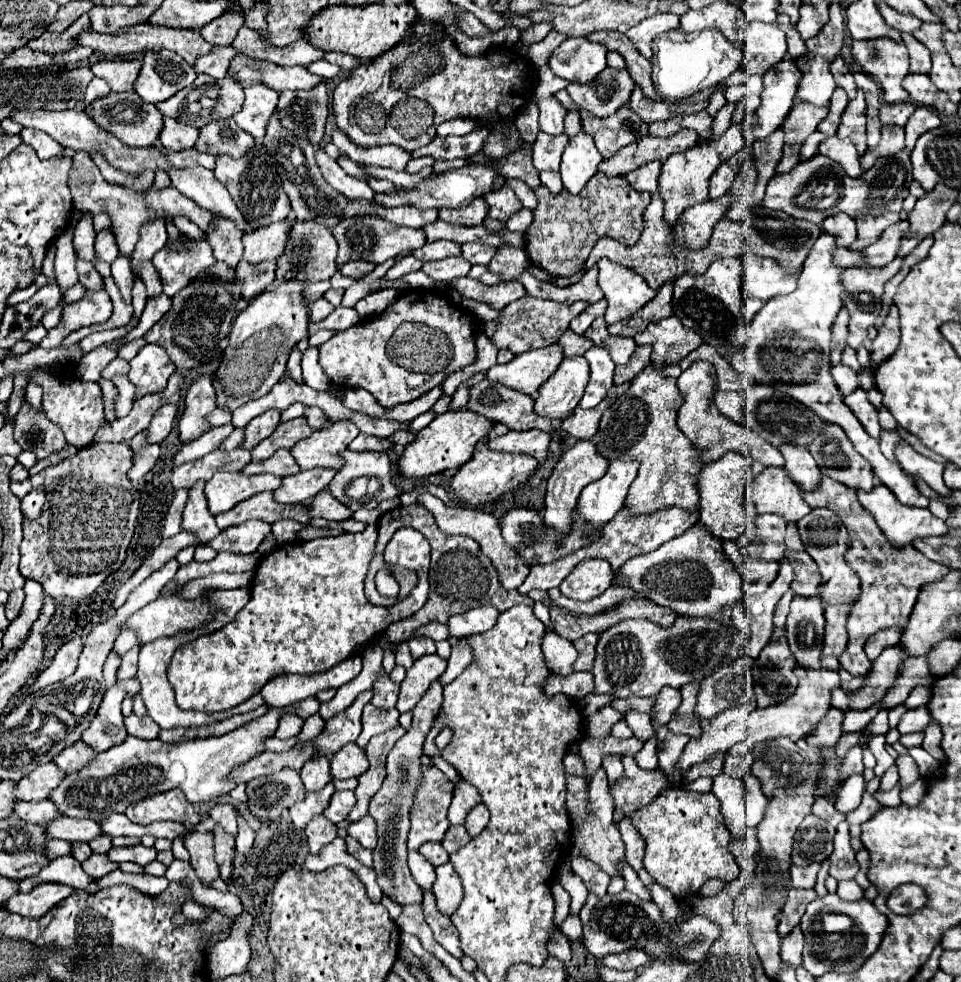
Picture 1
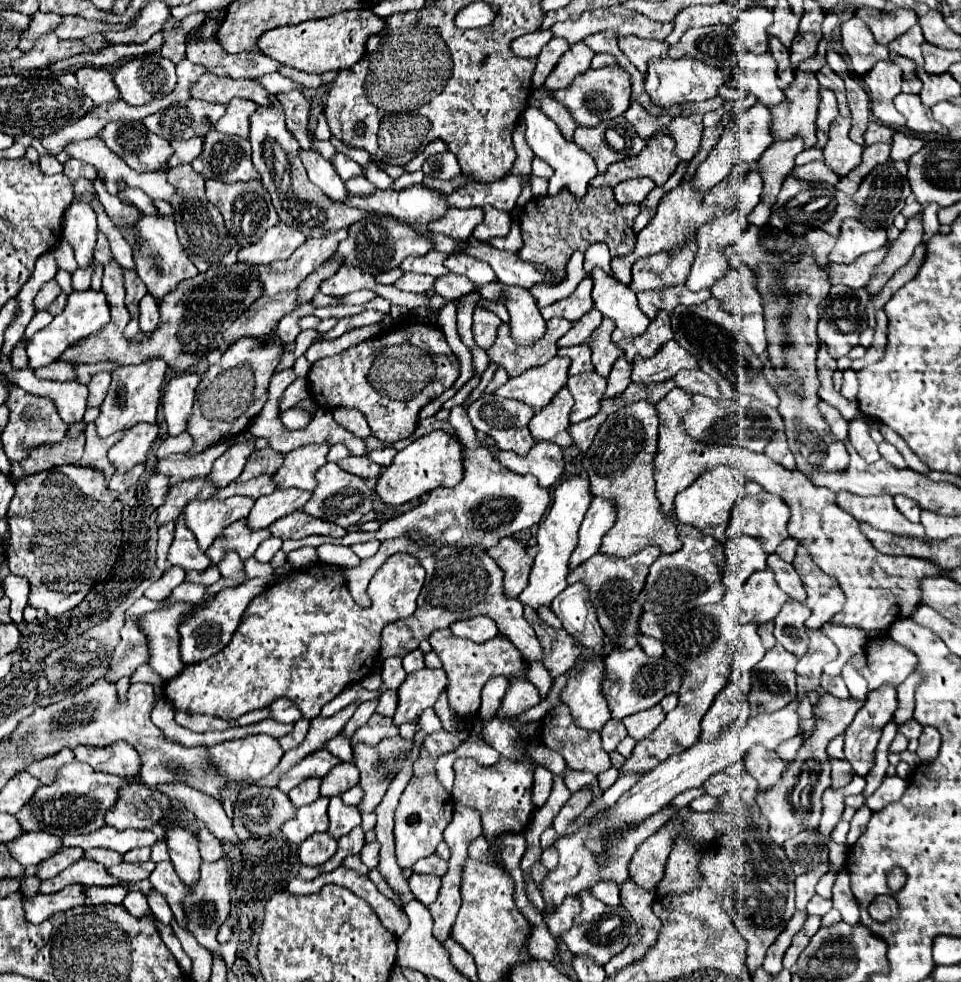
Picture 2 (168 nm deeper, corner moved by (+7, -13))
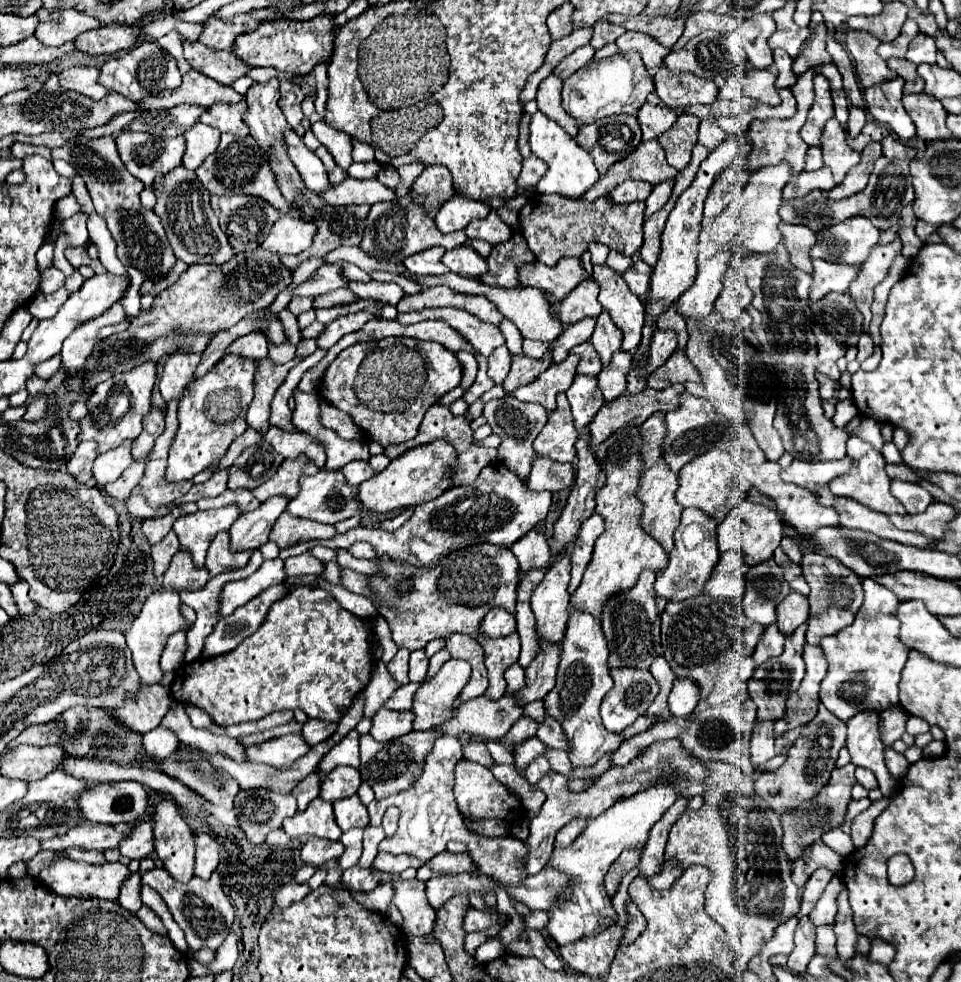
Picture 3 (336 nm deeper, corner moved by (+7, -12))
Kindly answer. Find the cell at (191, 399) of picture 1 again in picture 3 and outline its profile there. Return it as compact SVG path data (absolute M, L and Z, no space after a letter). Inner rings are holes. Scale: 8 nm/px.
M172 352L168 354L160 378L160 392L166 402L172 398L182 398L196 366L200 364L200 354L194 352Z

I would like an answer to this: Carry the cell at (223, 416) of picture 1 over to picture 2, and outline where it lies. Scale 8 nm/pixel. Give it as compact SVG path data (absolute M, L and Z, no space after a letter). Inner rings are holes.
M186 431L180 433L178 437L168 435L168 437L164 439L164 443L158 447L156 457L162 459L162 457L168 457L168 455L172 455L172 453L188 453L188 449L192 449L194 443L196 443L196 441L192 441L192 435L186 433Z

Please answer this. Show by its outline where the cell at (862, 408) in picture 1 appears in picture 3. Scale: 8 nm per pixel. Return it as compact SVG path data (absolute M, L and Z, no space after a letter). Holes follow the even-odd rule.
M852 436L848 440L848 458L852 458L852 472L848 472L848 476L838 476L832 480L832 484L828 484L836 496L852 496L860 504L882 514L906 514L904 506L890 494L890 478L884 470L886 462L878 450L874 450L868 442Z

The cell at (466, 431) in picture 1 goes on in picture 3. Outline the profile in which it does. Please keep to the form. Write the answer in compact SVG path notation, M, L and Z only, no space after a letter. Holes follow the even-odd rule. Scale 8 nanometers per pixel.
M434 440L422 448L414 448L412 452L402 454L400 458L392 460L388 468L364 484L358 486L356 500L360 500L360 506L370 512L392 512L396 508L410 508L424 504L428 500L434 500L442 492L446 492L452 482L444 480L454 472L456 466L456 452L446 440Z

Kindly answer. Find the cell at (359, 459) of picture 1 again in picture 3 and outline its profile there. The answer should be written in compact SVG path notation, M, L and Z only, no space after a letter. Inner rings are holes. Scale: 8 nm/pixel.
M320 470L314 476L302 476L300 478L300 492L296 498L292 498L286 506L286 512L298 518L316 520L320 524L336 524L340 520L346 520L354 516L360 510L360 502L356 500L356 488L352 488L342 472L324 472Z

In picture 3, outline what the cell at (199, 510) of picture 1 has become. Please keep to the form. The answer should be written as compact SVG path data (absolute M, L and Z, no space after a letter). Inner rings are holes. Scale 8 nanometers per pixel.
M176 552L168 572L162 576L162 586L166 590L182 592L182 590L200 590L210 580L206 568L194 568L188 552Z

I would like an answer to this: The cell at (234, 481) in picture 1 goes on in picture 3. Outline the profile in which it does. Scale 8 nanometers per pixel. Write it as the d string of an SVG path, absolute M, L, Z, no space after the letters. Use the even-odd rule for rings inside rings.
M226 506L220 510L194 512L188 516L180 516L174 522L174 534L180 540L180 550L188 550L196 568L204 566L206 550L218 532L230 530L234 520L240 516L238 506Z

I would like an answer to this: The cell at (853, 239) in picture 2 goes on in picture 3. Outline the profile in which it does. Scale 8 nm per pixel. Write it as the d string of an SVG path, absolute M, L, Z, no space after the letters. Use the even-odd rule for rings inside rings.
M854 216L852 220L822 228L816 234L816 246L810 250L810 258L860 266L868 258L870 248L878 244L878 236L880 230L868 218Z

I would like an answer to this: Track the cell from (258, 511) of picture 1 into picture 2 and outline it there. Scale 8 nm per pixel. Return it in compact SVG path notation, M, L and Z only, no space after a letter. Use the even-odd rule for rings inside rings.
M240 519L228 525L216 537L216 541L208 547L206 553L212 559L212 563L218 563L226 551L238 551L240 559L248 559L256 551L256 547L268 537L270 537L270 529L254 531L254 529L248 529L246 519Z

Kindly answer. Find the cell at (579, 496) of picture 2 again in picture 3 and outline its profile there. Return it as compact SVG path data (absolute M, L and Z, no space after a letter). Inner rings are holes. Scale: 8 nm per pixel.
M560 554L552 568L546 572L544 580L532 594L532 612L536 618L536 634L538 634L538 644L542 642L552 642L560 644L564 638L564 626L568 626L568 616L570 616L570 594L568 594L568 582L570 582L570 554Z

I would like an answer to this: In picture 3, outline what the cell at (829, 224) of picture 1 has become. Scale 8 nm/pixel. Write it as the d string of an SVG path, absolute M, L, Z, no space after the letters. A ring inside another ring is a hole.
M782 222L778 226L778 230L782 232L782 242L790 254L790 262L794 268L802 270L802 272L812 272L812 260L810 260L810 248L816 242L814 232L808 226L802 224L786 224Z

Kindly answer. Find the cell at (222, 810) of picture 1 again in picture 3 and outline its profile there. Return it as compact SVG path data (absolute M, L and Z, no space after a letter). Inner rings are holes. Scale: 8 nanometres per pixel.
M208 834L196 836L196 866L194 876L208 880L218 866L218 844Z

